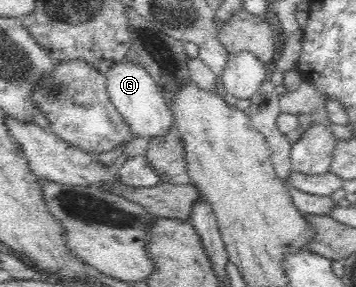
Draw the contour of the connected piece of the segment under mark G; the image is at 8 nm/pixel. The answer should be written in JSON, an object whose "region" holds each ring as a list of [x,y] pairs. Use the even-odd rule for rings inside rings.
{"region":[[[126,59],[109,67],[106,73],[106,90],[111,103],[115,106],[121,118],[127,122],[131,137],[145,137],[151,141],[154,137],[164,136],[174,125],[172,111],[163,98],[163,90],[153,79],[153,76],[136,63]]]}

